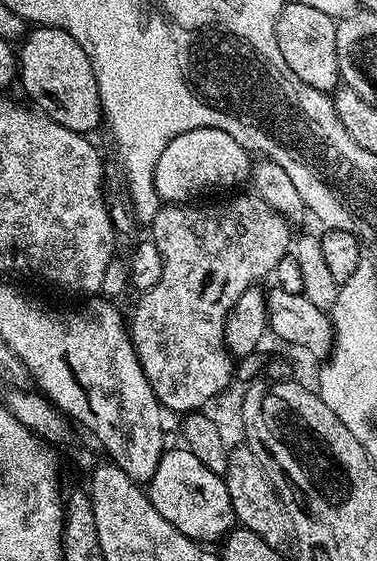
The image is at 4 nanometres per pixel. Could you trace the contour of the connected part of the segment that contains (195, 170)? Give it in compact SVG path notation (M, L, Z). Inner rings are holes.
M196 128L176 136L159 157L155 167L156 193L168 204L189 203L211 189L246 184L252 176L252 162L250 152L225 131Z

